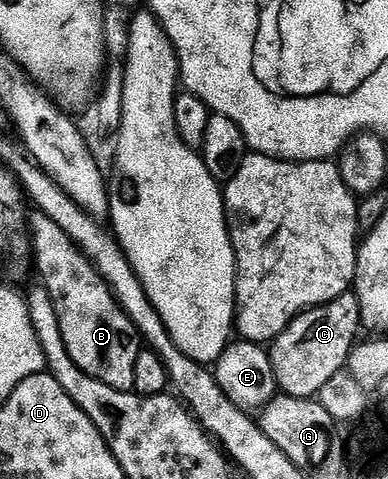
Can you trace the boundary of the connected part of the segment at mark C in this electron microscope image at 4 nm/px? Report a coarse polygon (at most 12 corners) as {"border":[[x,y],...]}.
{"border":[[353,292],[303,310],[268,350],[277,389],[313,399],[359,341]]}

